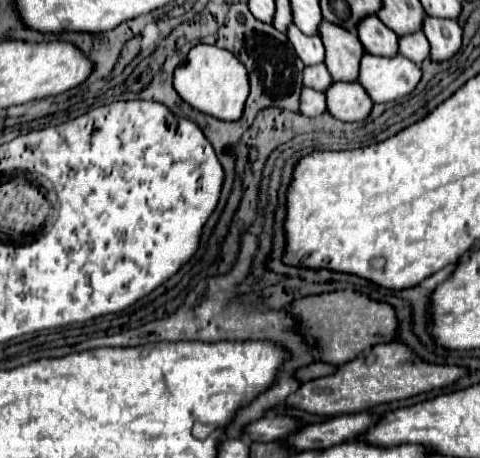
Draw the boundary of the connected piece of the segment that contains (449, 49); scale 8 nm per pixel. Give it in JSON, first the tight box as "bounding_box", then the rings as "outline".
{"bounding_box":[424,16,462,62],"outline":[[[428,16],[424,20],[424,34],[432,46],[430,58],[434,62],[444,62],[462,48],[462,26],[456,20]]]}

